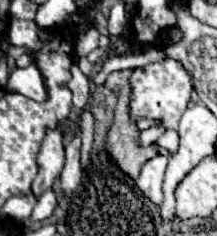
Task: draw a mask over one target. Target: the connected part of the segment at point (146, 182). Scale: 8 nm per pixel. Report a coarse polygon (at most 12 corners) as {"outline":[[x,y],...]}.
{"outline":[[150,158],[136,180],[154,204],[162,202],[168,158]]}

